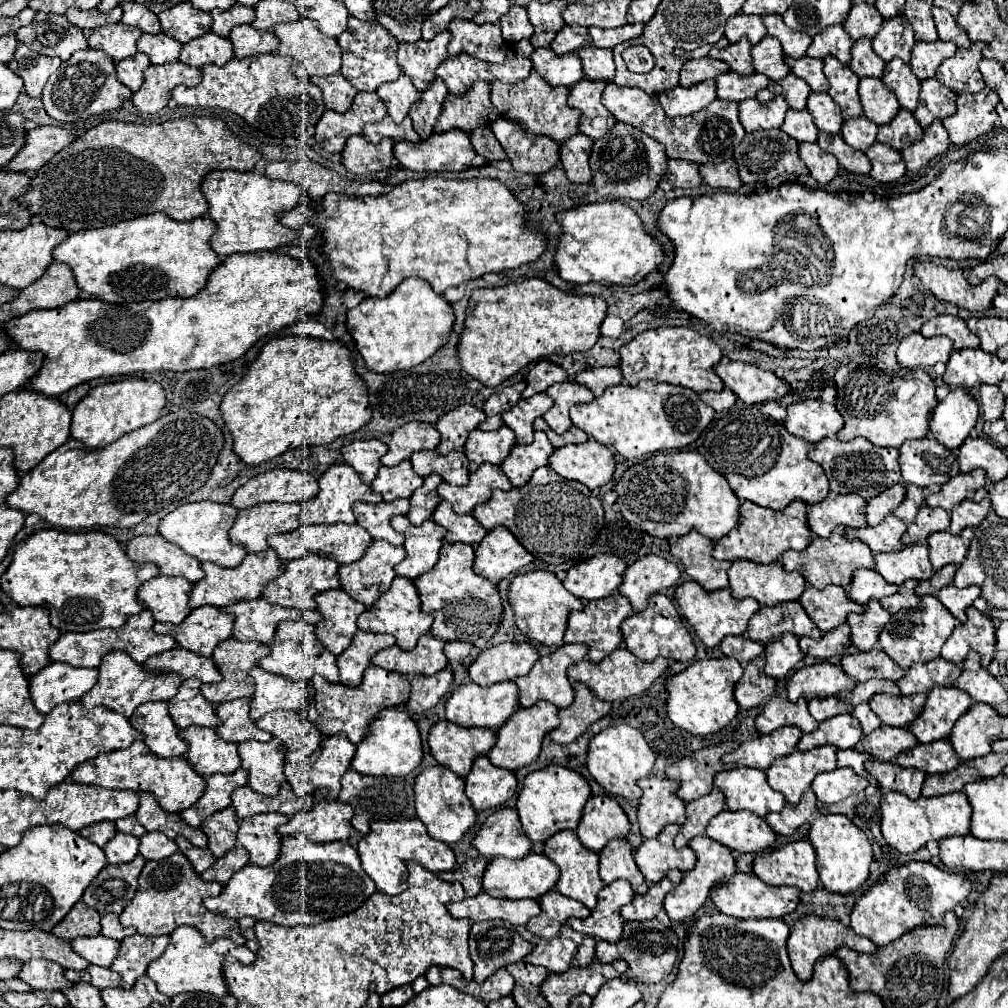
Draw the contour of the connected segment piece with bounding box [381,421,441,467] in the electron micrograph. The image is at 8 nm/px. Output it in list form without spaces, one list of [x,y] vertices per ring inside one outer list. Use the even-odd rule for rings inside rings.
[[[419,421],[407,423],[393,433],[389,451],[387,455],[383,455],[381,463],[387,467],[399,465],[401,461],[409,459],[415,451],[435,449],[439,445],[439,437],[441,437],[439,431],[429,423],[419,423]]]

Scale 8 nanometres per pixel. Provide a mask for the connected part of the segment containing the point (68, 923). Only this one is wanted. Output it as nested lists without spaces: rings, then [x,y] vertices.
[[[79,901],[71,909],[71,915],[67,915],[67,919],[63,919],[63,923],[59,923],[59,927],[55,927],[51,933],[65,941],[73,941],[77,937],[95,937],[101,933],[101,915],[93,907]]]

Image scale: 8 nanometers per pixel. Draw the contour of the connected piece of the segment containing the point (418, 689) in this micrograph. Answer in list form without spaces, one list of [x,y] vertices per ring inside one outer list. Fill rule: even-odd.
[[[447,667],[435,675],[415,675],[411,677],[411,697],[407,701],[409,711],[421,713],[439,703],[439,699],[453,685],[453,669]]]

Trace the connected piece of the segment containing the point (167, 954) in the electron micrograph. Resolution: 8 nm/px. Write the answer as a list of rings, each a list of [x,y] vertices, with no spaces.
[[[181,925],[171,933],[171,943],[163,951],[163,955],[149,963],[147,975],[157,983],[157,989],[161,993],[165,993],[167,997],[173,997],[179,993],[193,993],[193,991],[225,995],[227,993],[227,985],[225,985],[225,977],[223,977],[225,957],[235,957],[239,963],[255,961],[255,953],[249,951],[245,945],[239,947],[223,937],[207,943],[207,939],[201,935],[201,931],[197,931],[195,927],[189,927],[189,925]]]

